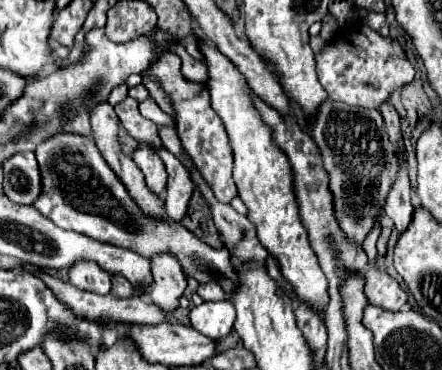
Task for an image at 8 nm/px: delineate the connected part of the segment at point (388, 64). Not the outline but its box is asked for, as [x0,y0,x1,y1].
[316,23,416,107]

